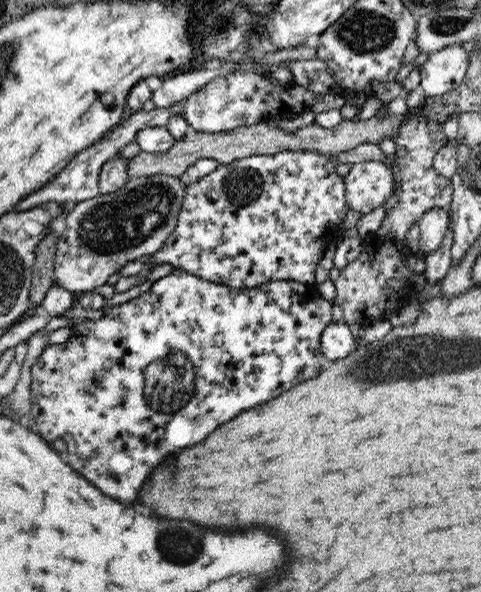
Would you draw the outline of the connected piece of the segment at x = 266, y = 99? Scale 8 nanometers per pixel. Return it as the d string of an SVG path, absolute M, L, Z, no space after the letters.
M236 71L205 84L187 97L183 104L183 118L198 132L228 132L260 122L292 119L299 113L310 110L318 98L293 80L284 84L272 83L270 72L260 75Z

